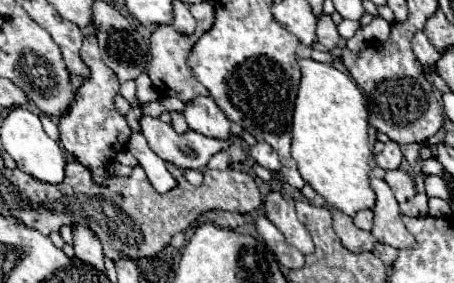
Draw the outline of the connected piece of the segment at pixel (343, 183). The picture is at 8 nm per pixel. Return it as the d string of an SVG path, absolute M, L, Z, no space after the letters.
M299 59L301 67L301 83L295 99L295 113L293 113L293 159L299 165L301 177L327 201L327 205L355 215L361 209L373 209L375 193L369 187L369 159L371 159L372 145L368 137L368 106L366 98L355 81L335 69L331 63L319 63L313 59Z

